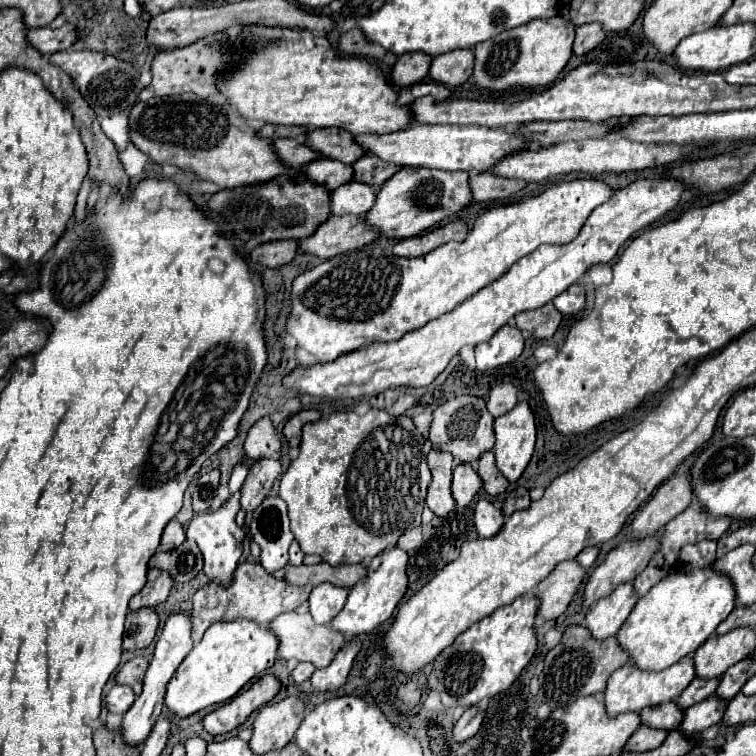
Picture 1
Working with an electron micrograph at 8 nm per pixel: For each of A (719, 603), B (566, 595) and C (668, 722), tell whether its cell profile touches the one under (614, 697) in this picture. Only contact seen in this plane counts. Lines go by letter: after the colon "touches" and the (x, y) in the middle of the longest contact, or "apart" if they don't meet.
A: touches (661, 669)
B: apart
C: touches (658, 705)

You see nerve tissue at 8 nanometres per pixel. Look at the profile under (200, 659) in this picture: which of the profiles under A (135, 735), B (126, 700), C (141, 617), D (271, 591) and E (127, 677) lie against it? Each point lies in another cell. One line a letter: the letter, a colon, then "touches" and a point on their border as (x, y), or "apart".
A: touches (174, 674)
B: apart
C: apart
D: touches (229, 621)
E: apart

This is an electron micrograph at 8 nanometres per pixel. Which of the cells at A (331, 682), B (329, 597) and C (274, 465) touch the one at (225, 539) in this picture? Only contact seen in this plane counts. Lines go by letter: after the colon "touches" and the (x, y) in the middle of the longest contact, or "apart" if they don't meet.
A: apart
B: apart
C: touches (240, 498)

